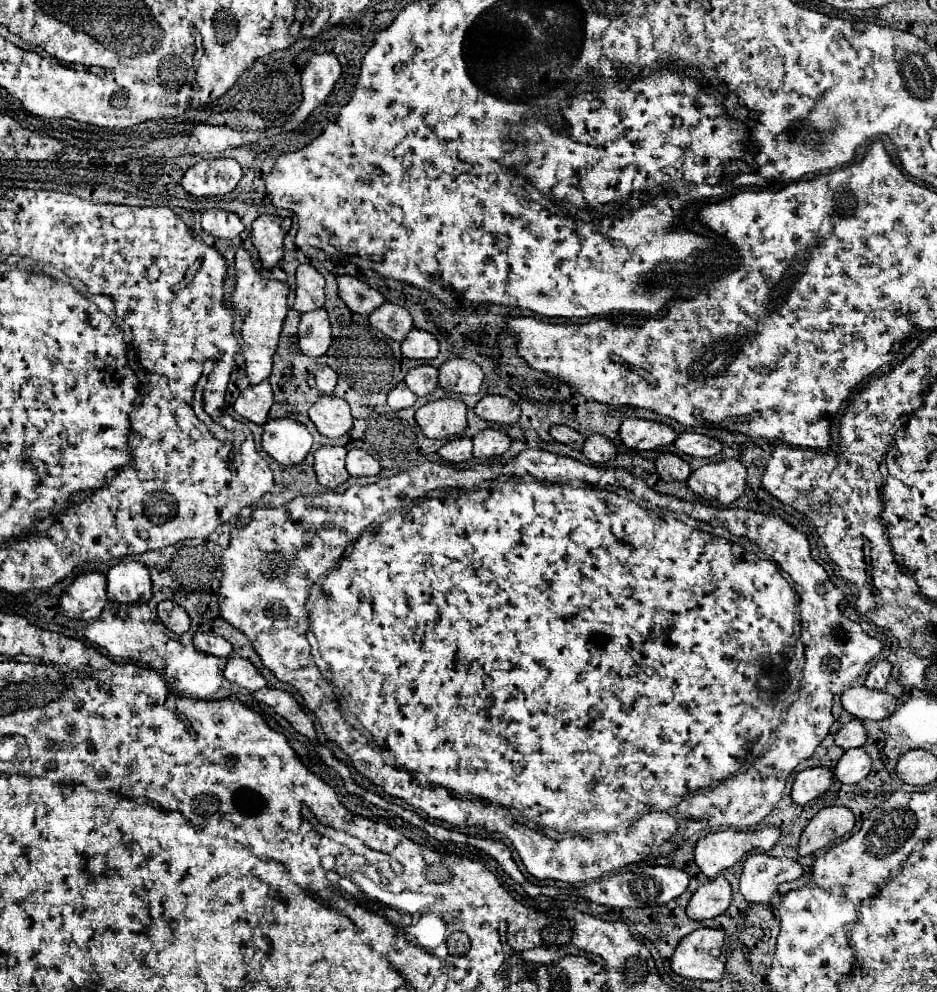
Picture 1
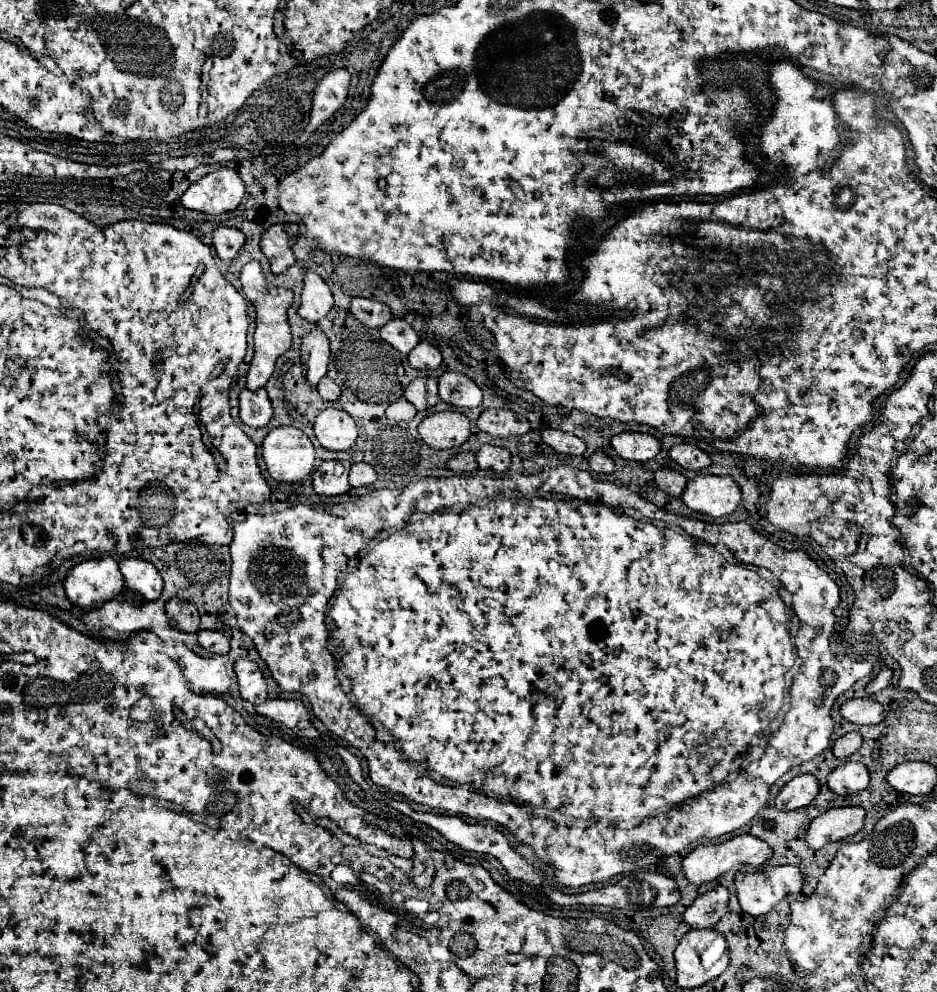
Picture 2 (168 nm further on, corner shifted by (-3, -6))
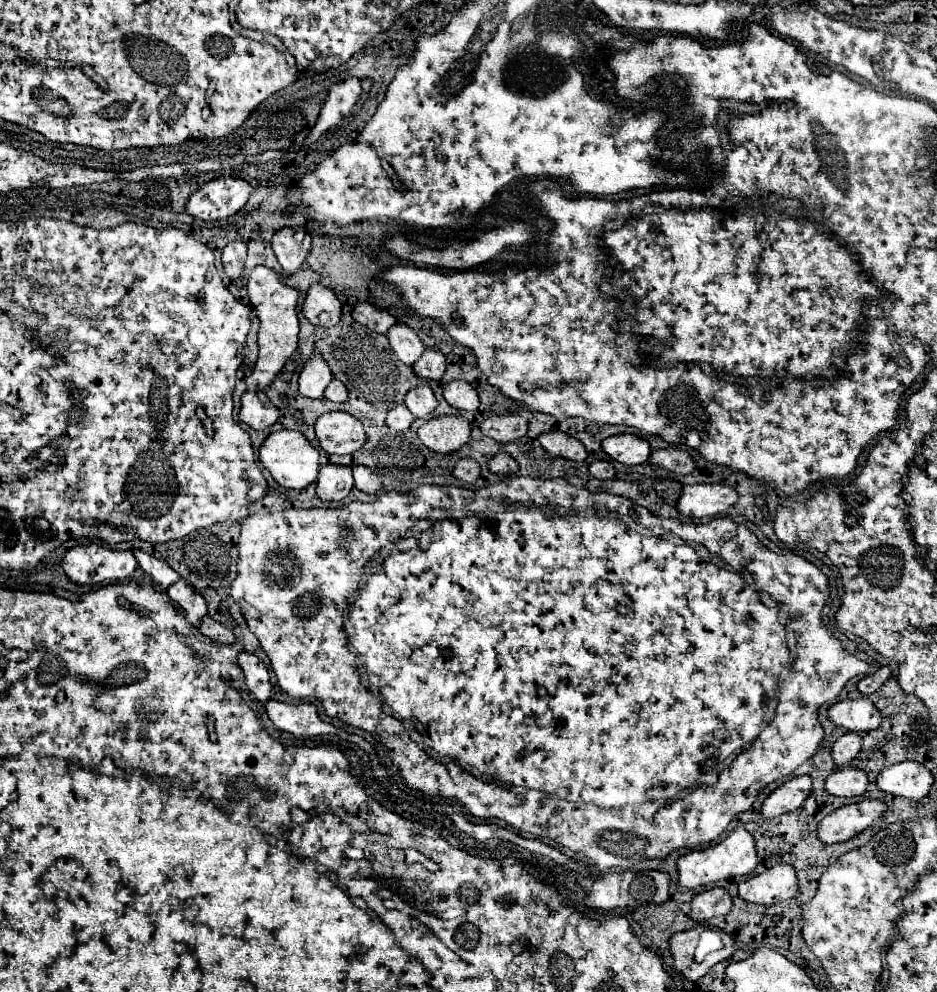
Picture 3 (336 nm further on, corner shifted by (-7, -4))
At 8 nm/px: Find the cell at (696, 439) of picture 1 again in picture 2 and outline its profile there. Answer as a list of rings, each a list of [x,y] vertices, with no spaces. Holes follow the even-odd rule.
[[[677,444],[669,450],[669,458],[679,464],[681,468],[687,468],[687,470],[703,470],[711,464],[709,460],[709,454],[699,450],[697,446],[691,446],[691,444]]]

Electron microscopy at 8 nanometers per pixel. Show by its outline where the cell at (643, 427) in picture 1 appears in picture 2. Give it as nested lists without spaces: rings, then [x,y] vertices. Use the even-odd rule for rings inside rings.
[[[621,432],[611,438],[611,446],[621,458],[635,462],[647,462],[661,450],[661,442],[655,436],[643,432]]]

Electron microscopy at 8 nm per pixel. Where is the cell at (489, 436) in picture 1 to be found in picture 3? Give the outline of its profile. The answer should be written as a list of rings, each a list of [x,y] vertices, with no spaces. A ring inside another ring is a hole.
[[[495,454],[487,464],[491,472],[501,474],[501,476],[511,476],[517,472],[517,462],[509,454]]]

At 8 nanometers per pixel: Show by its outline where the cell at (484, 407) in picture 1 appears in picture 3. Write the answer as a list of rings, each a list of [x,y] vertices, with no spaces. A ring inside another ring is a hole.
[[[509,414],[509,416],[487,418],[485,422],[481,422],[479,428],[483,430],[483,434],[487,434],[489,438],[493,438],[497,442],[513,442],[527,434],[529,422],[523,416]]]

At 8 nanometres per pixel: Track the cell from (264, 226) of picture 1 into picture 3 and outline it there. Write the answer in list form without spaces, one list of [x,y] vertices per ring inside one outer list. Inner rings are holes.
[[[281,228],[273,234],[273,252],[283,268],[283,276],[297,272],[311,250],[311,236],[305,234],[301,242],[295,240],[295,228]]]

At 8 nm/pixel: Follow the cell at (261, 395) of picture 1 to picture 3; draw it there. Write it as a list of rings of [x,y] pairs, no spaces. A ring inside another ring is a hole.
[[[245,392],[241,398],[239,420],[253,430],[267,430],[279,420],[279,410],[271,404],[265,392]]]

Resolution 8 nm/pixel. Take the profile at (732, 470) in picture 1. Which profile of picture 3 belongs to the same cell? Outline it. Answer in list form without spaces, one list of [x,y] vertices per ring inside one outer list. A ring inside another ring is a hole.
[[[687,484],[683,486],[677,510],[693,518],[711,518],[729,510],[739,494],[729,484]]]

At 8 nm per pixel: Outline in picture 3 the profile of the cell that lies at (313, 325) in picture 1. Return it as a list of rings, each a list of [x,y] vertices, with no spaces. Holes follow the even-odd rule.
[[[317,352],[309,358],[309,362],[301,370],[299,392],[307,398],[323,398],[323,390],[329,386],[331,380],[333,380],[333,374],[329,370],[329,364]]]

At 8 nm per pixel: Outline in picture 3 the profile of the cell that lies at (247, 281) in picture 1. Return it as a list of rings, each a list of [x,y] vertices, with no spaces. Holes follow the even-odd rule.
[[[255,266],[247,278],[247,292],[249,300],[257,312],[257,318],[261,320],[259,326],[259,360],[247,378],[247,390],[265,390],[269,382],[273,382],[275,374],[283,368],[287,358],[297,348],[297,334],[299,334],[299,322],[297,322],[297,298],[299,290],[285,286],[279,282],[279,276],[267,268],[267,266]]]

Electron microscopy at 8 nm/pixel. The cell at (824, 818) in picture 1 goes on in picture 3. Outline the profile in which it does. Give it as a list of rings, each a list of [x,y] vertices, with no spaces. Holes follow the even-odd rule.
[[[861,800],[855,804],[841,806],[827,814],[817,828],[817,836],[825,844],[837,844],[845,842],[859,832],[863,832],[867,826],[873,824],[881,814],[885,812],[885,804],[881,800]]]

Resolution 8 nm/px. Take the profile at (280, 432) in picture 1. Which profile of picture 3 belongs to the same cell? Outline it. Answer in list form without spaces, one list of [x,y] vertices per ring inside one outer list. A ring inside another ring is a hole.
[[[277,430],[267,436],[263,446],[259,448],[259,460],[263,466],[271,472],[273,480],[281,484],[283,488],[295,488],[303,490],[309,484],[317,480],[317,470],[319,470],[319,452],[317,448],[311,446],[311,442],[295,430]]]

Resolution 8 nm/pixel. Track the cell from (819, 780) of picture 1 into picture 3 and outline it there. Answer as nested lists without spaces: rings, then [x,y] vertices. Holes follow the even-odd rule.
[[[809,776],[791,778],[785,784],[781,784],[773,794],[769,794],[769,798],[763,802],[761,812],[767,818],[781,816],[783,812],[791,812],[807,800],[809,792],[811,792],[811,778]]]

